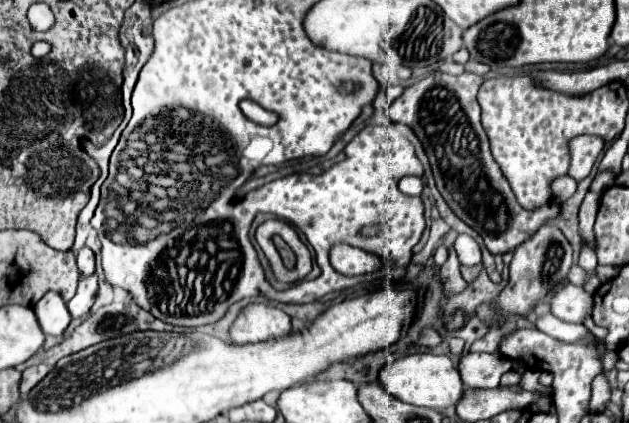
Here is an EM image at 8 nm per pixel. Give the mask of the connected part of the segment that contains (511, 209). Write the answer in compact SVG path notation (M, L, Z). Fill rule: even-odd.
M434 71L428 77L424 77L422 81L412 83L410 87L404 89L404 93L392 101L390 109L388 109L388 117L392 123L406 123L414 129L414 133L418 135L418 139L422 141L426 155L430 159L432 165L432 173L436 179L436 187L440 191L440 195L444 197L444 201L450 205L450 209L466 223L470 225L474 231L478 231L484 239L484 245L490 253L508 253L514 251L516 247L520 247L524 243L524 239L530 239L530 235L534 235L534 231L538 231L538 227L546 225L550 219L556 219L560 215L560 205L556 201L552 201L536 211L526 211L512 193L512 187L508 183L508 179L502 175L498 163L492 157L490 151L490 139L484 131L484 127L480 125L480 105L476 105L476 93L482 85L482 77L464 71L462 75L448 75L442 71Z

